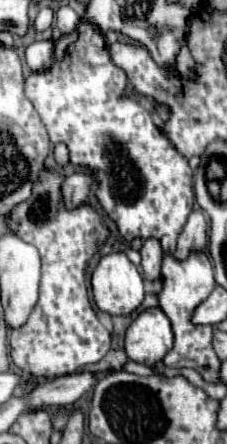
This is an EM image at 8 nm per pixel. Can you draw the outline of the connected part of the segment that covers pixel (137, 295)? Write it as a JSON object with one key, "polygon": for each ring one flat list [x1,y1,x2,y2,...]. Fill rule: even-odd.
{"polygon":[[115,251,115,253,109,253,109,255,101,257,97,267,93,269,91,293,93,293,95,305,101,311,105,311,109,315,129,315,143,303,143,295,145,295,143,277,141,277,139,269,123,253]]}

